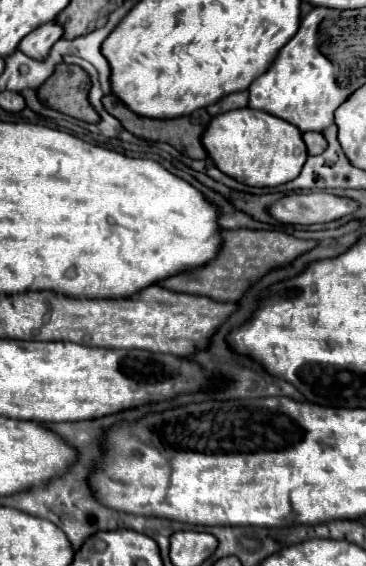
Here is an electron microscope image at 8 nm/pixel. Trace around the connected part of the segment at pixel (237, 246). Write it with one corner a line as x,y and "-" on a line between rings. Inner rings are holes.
238,229
238,231
220,231
222,245
212,261
202,267
188,269
184,273
176,273
174,277
162,279
158,285
166,287
176,293
190,293
210,297
214,301
238,301
248,285
260,279
266,271
290,263
296,255
316,247
316,241
296,239
288,233
270,229
270,231
252,231
252,229

